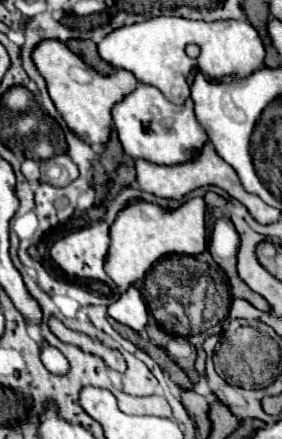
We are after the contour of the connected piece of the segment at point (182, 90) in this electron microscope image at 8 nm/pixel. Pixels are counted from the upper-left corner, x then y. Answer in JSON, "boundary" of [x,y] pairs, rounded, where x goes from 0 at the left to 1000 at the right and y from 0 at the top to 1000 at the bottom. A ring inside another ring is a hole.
{"boundary":[[[560,36],[496,55],[433,59],[390,73],[355,100],[348,118],[362,137],[397,146],[404,155],[440,155],[482,173],[489,187],[553,196],[603,232],[652,237],[674,219],[674,196],[660,173],[702,155],[741,169],[755,182],[794,173],[887,173],[901,159],[929,150],[936,137],[936,100],[915,73],[887,50],[801,46],[801,50],[702,50],[660,41],[596,41]],[[667,100],[702,100],[713,121],[699,132],[660,123]]]}

